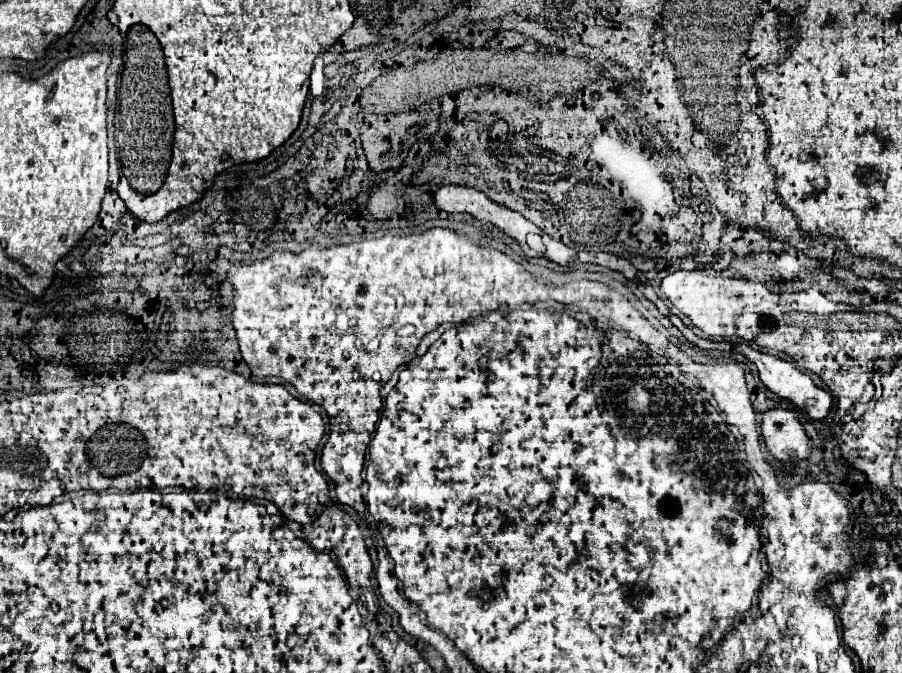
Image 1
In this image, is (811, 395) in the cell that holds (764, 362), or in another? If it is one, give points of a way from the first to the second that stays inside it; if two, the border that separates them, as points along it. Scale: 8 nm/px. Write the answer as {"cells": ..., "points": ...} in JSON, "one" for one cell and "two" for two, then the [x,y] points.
{"cells":"one","points":[[786,377]]}

